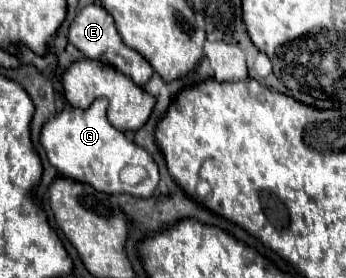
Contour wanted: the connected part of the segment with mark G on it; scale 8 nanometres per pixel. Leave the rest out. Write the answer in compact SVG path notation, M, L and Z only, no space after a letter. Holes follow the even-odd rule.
M106 99L94 101L88 109L66 107L50 117L42 127L40 145L44 147L50 165L56 167L60 175L88 183L90 187L104 193L130 193L134 197L150 197L160 181L154 159L106 121ZM126 165L144 167L147 178L136 186L123 183L120 181L120 173Z

